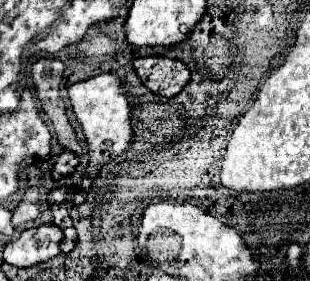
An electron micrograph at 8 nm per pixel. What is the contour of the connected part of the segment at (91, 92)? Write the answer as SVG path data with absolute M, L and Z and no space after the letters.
M103 73L87 81L77 81L67 87L67 93L73 107L73 115L79 121L87 143L89 165L85 169L85 175L95 178L99 167L107 163L103 161L103 154L108 155L107 158L120 155L133 139L133 131L129 123L129 101L121 89L121 79L115 73Z

